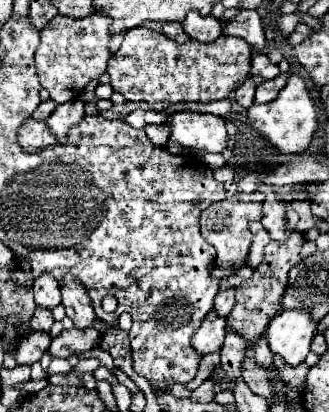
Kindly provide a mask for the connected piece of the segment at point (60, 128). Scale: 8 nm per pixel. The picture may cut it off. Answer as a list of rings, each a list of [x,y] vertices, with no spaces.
[[[77,98],[73,102],[59,104],[55,108],[55,112],[49,116],[47,126],[51,128],[51,132],[55,134],[55,138],[57,138],[59,144],[67,144],[69,130],[73,126],[77,126],[83,120],[83,116],[85,116],[85,112],[83,112],[83,100]]]

